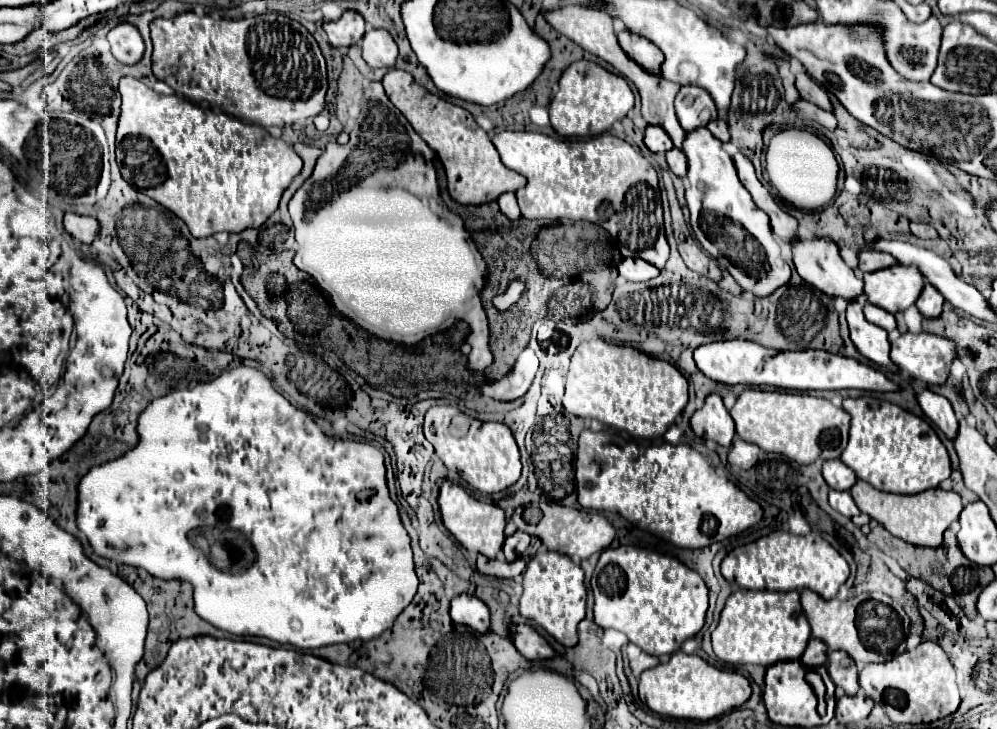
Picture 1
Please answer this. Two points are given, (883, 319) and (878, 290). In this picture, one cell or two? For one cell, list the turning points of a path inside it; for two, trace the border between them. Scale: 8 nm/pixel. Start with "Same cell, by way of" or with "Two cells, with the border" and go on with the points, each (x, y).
Two cells, with the border (865, 303), (869, 302), (871, 305), (876, 305), (895, 316)

